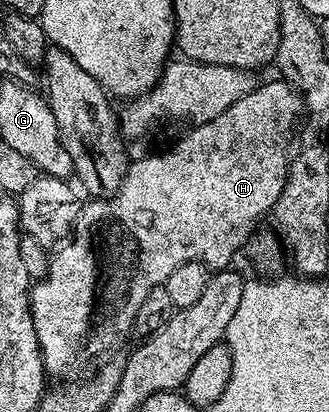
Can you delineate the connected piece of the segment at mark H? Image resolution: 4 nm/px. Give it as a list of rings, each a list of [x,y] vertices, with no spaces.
[[[282,77],[274,78],[269,80],[268,83],[260,82],[249,93],[245,93],[245,97],[241,97],[241,101],[233,101],[233,105],[229,105],[229,109],[225,109],[225,113],[213,117],[213,121],[205,121],[192,126],[188,130],[191,132],[184,139],[177,140],[168,151],[163,151],[160,155],[147,155],[144,159],[137,160],[136,163],[134,160],[128,166],[125,177],[121,181],[121,189],[117,189],[115,195],[95,197],[87,201],[91,203],[84,202],[80,206],[79,220],[74,225],[73,234],[70,236],[69,241],[56,246],[50,252],[47,260],[47,276],[38,280],[29,292],[33,325],[37,329],[39,347],[43,351],[43,369],[50,378],[52,375],[55,381],[67,381],[72,377],[82,376],[84,374],[82,371],[90,365],[91,358],[94,355],[99,355],[102,351],[117,346],[127,334],[130,336],[137,313],[141,309],[141,301],[145,301],[145,297],[149,297],[149,293],[154,287],[164,286],[169,273],[173,273],[173,269],[177,269],[189,261],[203,263],[208,269],[230,268],[232,266],[231,258],[239,250],[242,252],[248,246],[248,240],[251,239],[260,226],[258,225],[259,218],[266,211],[267,214],[274,212],[275,202],[281,197],[281,189],[285,189],[287,171],[291,167],[293,136],[296,134],[297,124],[304,114],[302,94],[296,91],[295,88],[290,87],[286,79]]]

